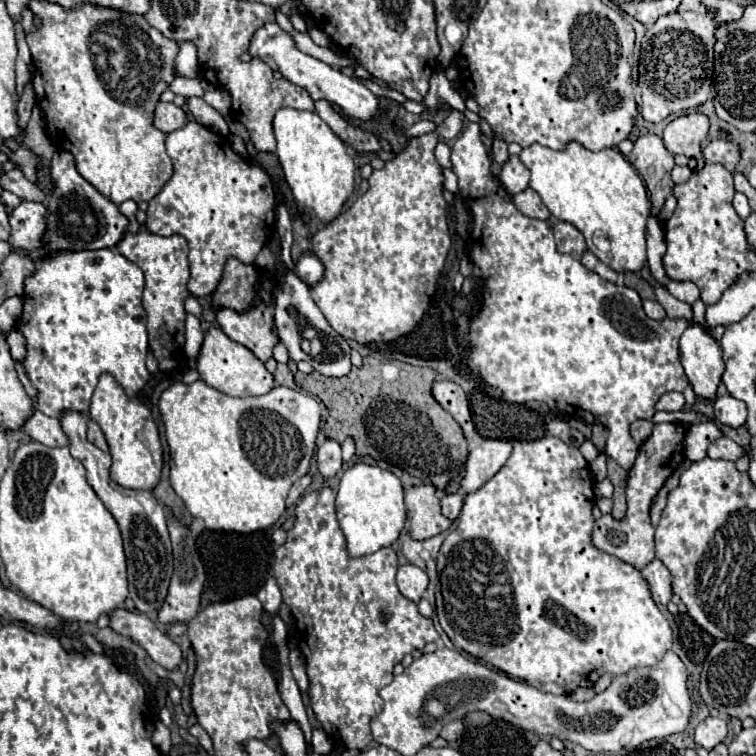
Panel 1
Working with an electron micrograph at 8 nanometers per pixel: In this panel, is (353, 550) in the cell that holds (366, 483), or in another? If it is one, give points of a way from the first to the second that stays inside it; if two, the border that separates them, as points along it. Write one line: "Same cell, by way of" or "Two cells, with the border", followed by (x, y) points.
Same cell, by way of (359, 517)

